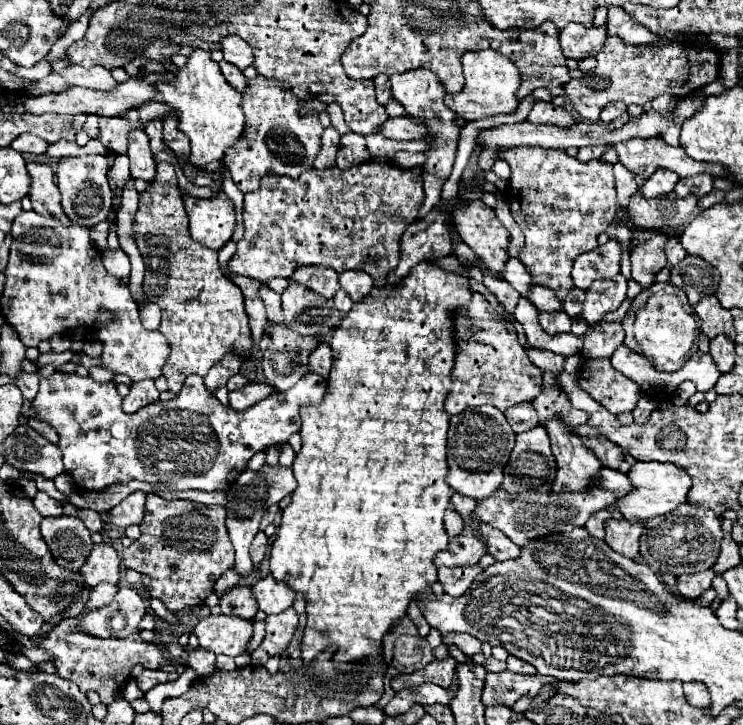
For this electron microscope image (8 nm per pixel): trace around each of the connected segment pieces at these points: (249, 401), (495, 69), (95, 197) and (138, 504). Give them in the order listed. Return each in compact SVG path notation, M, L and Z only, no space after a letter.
M250 382L248 386L230 392L230 406L234 410L246 410L246 408L258 404L260 400L266 400L274 392L276 392L274 386L268 386L268 384L262 384L262 382L254 382L254 384Z
M480 50L480 52L466 52L462 58L464 68L464 90L458 94L446 94L444 102L450 110L454 110L464 120L480 120L492 118L498 114L514 114L518 108L518 88L520 88L520 74L518 68L502 54L494 50Z
M76 156L76 158L62 158L58 166L58 188L62 194L62 210L72 222L80 222L82 226L94 226L106 220L112 190L106 182L108 170L108 156Z
M134 492L110 510L110 522L120 528L128 528L130 524L140 524L144 518L144 510L146 510L146 494Z

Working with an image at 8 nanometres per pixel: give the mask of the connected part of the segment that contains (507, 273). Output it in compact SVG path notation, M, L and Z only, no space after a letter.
M508 258L506 260L502 276L520 292L520 296L526 296L532 280L530 280L530 274L524 270L524 266L522 266L522 262L518 258Z

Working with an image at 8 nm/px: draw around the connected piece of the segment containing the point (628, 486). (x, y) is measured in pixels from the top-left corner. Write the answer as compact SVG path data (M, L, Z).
M602 468L602 478L598 478L598 486L590 490L590 494L520 494L510 496L504 490L496 490L490 498L478 502L478 510L474 516L482 518L490 526L502 530L514 544L524 546L530 538L542 538L546 534L570 532L574 526L584 526L590 514L602 510L604 506L614 504L618 498L624 498L632 490L632 482L628 474Z

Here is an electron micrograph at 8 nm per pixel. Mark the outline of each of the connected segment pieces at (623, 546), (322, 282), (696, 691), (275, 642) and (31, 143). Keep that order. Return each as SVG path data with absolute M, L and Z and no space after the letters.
M608 520L606 522L606 544L628 558L638 558L640 556L640 538L642 538L642 524L634 524L624 520Z
M302 266L292 274L292 280L298 284L308 286L316 294L322 294L326 298L332 298L336 290L340 288L338 284L338 272L326 268L326 266Z
M686 682L684 684L684 694L686 694L686 700L692 706L698 706L698 708L710 706L710 694L708 694L708 690L702 682Z
M290 608L278 616L266 616L266 636L254 650L254 664L266 664L270 656L282 654L298 628L298 614Z
M20 134L10 148L14 148L20 154L44 154L48 150L48 144L42 142L38 136L34 134Z

